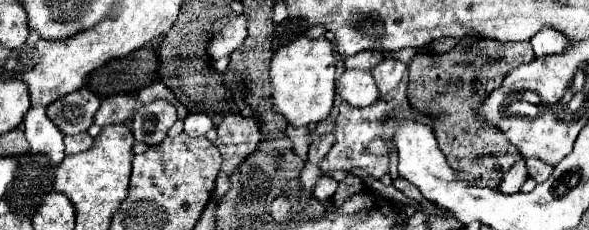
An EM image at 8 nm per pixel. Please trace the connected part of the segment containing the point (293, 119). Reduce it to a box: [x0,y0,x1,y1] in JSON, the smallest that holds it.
[271,37,335,127]

